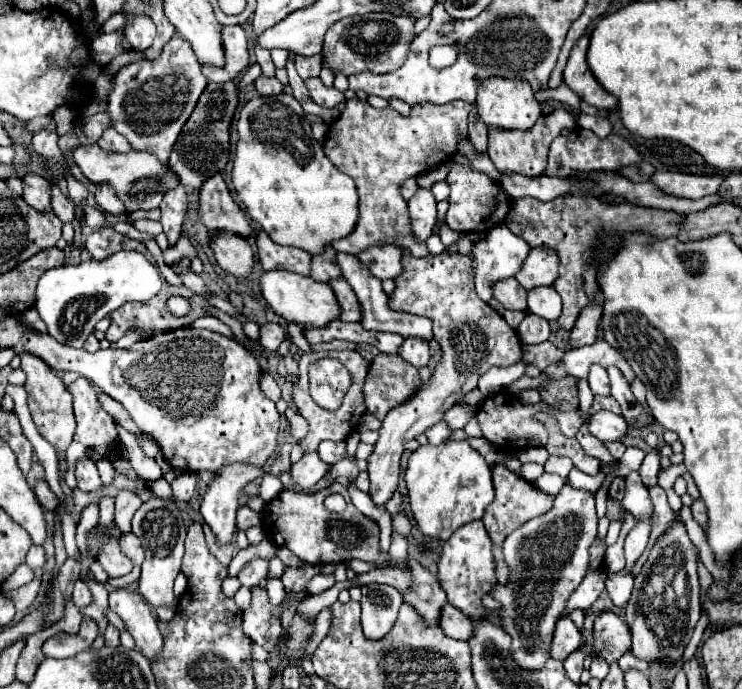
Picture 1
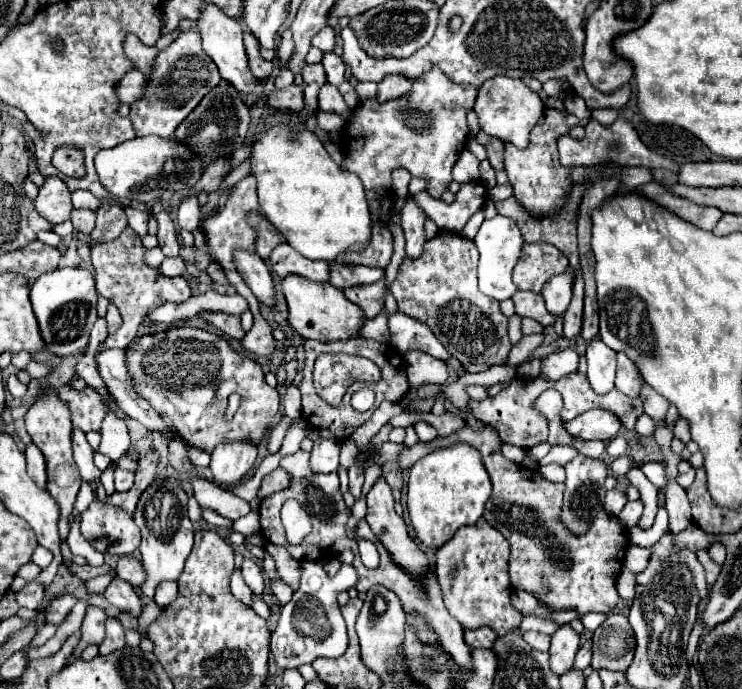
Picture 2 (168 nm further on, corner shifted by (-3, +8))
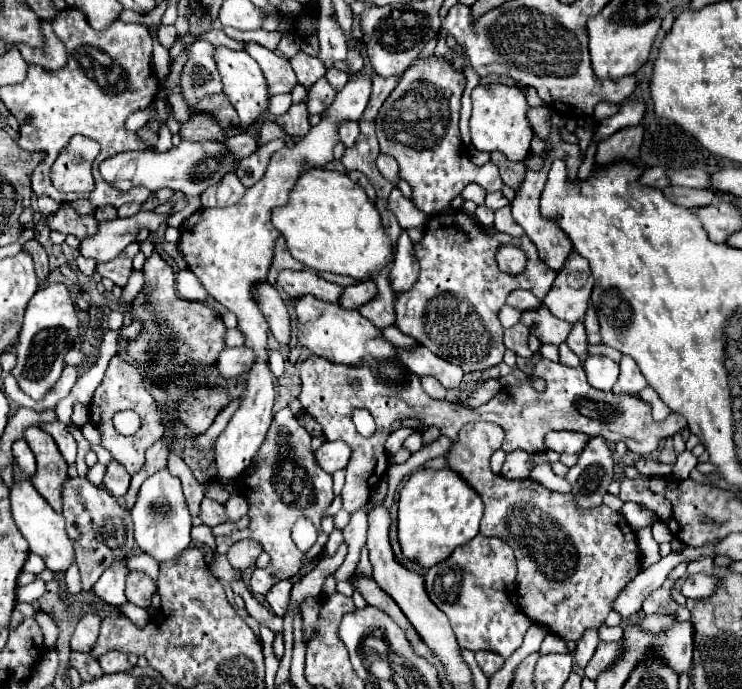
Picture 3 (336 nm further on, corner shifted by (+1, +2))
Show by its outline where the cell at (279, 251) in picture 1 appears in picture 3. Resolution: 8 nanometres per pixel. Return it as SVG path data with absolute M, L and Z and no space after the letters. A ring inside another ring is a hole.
M284 269L278 273L278 285L290 295L290 297L300 297L300 295L314 295L322 301L336 303L340 297L342 287L324 281L318 277L314 271L302 269L302 271L292 271Z

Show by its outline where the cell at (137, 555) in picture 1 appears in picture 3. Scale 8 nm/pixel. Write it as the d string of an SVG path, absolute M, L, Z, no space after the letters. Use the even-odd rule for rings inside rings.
M68 479L64 485L64 511L66 517L66 531L72 539L76 561L80 567L82 589L90 589L96 579L102 575L104 569L110 567L118 557L126 557L134 551L134 523L126 507L118 503L106 489L94 487L88 479Z

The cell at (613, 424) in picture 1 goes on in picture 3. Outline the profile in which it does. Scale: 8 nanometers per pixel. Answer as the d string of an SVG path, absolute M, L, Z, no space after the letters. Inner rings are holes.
M552 431L546 435L546 449L556 453L582 453L592 437L578 431Z

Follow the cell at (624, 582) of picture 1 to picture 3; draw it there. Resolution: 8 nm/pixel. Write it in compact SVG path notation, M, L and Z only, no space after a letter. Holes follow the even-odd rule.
M654 521L652 523L652 533L654 533L656 543L670 543L674 539L674 535L670 533L668 525L664 525L664 521Z

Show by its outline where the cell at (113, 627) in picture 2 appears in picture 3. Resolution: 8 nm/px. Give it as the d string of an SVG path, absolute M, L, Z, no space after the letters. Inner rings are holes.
M106 651L104 655L98 657L100 667L104 669L104 673L116 673L116 671L128 671L128 667L132 667L126 659L126 655L122 651Z

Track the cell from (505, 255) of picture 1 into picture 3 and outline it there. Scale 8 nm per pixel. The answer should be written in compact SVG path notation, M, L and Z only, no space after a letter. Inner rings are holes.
M512 291L508 295L506 303L510 307L514 307L514 309L520 309L520 311L528 311L528 309L534 309L534 307L540 305L540 301L532 293L528 293L528 291Z

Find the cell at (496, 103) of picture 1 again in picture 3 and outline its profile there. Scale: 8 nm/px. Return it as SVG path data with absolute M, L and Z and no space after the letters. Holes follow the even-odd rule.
M492 83L478 85L472 91L472 117L470 117L470 133L472 145L480 151L500 151L510 161L524 161L528 157L528 147L532 139L532 127L528 121L528 101L518 87Z

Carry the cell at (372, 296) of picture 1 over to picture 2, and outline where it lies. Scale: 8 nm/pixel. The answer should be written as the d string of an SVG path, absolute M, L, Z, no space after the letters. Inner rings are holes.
M396 311L390 317L388 325L390 325L390 335L392 335L392 347L396 353L404 355L410 351L424 351L442 361L450 359L450 353L444 349L444 345L436 339L436 335L430 331L426 323L420 323L418 319L412 319Z

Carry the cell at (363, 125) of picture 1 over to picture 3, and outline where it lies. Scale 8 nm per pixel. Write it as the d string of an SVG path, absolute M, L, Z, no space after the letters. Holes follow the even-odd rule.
M432 57L416 61L408 67L398 83L398 87L384 101L378 119L376 135L380 143L380 153L392 155L400 165L400 177L412 185L412 199L416 207L428 215L440 213L454 193L460 193L468 183L476 181L478 167L470 163L466 151L458 137L460 99L466 87L464 73L452 71L448 63L440 63Z

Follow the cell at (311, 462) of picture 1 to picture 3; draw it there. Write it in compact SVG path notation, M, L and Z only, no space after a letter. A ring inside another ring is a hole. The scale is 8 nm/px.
M326 441L320 445L320 449L316 449L316 463L326 473L334 473L346 467L348 459L350 459L350 447L340 441Z

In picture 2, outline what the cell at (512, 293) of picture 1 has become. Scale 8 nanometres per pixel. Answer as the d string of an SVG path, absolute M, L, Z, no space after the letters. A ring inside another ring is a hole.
M518 291L518 293L512 297L512 301L514 301L514 305L516 305L516 315L536 319L542 327L554 325L556 317L552 317L552 313L548 313L548 309L546 309L544 299L542 299L540 293Z

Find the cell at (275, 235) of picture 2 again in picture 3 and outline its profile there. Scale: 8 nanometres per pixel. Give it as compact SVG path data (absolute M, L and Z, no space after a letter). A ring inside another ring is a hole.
M278 237L276 245L274 245L274 259L272 259L272 265L268 271L268 283L276 283L276 275L282 269L304 269L304 265L290 255L290 251L284 245L284 239Z

